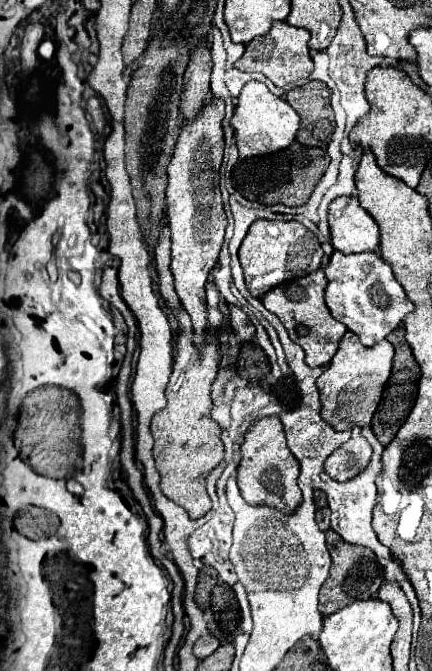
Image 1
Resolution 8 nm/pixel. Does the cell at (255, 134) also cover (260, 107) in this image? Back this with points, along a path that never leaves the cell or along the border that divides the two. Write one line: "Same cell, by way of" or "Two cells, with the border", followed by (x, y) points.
Same cell, by way of (255, 121)

